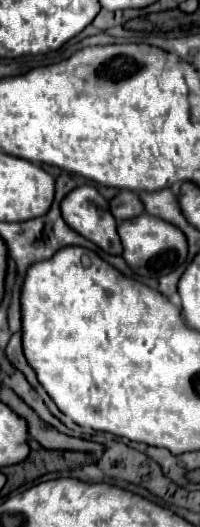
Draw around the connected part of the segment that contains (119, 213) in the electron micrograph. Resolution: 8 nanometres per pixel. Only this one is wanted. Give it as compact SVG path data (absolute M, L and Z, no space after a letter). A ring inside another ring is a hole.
M122 190L116 198L112 198L110 212L114 214L114 218L118 222L122 222L122 220L130 220L130 218L136 218L138 214L142 214L144 212L144 204L142 204L142 200L138 198L136 192Z

